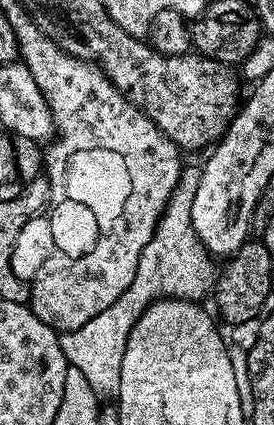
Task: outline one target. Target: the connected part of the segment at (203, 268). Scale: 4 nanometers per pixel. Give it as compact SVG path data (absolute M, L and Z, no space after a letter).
M191 167L184 168L183 172L180 173L177 187L165 207L163 218L160 219L158 227L155 228L153 239L149 239L145 251L141 251L141 259L137 263L137 273L133 275L133 283L129 283L129 287L121 297L109 307L105 307L105 311L101 311L101 315L93 315L93 319L89 319L89 323L76 329L68 329L60 336L59 342L68 366L81 371L81 375L85 375L85 379L89 382L89 387L93 387L93 391L98 393L100 398L110 398L107 397L110 393L111 396L118 394L121 383L121 359L125 359L125 343L129 339L137 319L150 305L160 299L199 303L204 300L202 297L206 293L208 296L212 292L217 280L217 269L211 266L212 254L208 253L207 248L199 242L199 237L191 225L193 195L195 188L199 186L199 175L200 170L198 168L191 169Z

